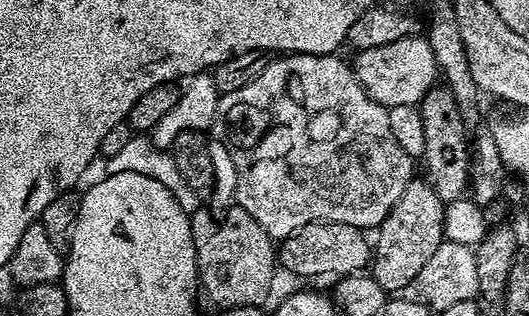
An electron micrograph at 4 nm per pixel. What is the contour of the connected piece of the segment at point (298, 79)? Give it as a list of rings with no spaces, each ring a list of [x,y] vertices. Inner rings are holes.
[[[287,54],[282,58],[275,58],[268,63],[257,78],[253,78],[241,90],[224,92],[219,97],[217,114],[213,125],[213,136],[223,140],[227,152],[231,155],[231,164],[235,167],[235,200],[234,203],[249,213],[276,241],[281,242],[286,236],[292,236],[297,229],[304,228],[306,224],[348,224],[354,228],[364,230],[378,229],[383,220],[393,210],[393,206],[405,194],[405,186],[413,178],[411,172],[411,156],[403,149],[401,141],[395,137],[395,128],[391,125],[392,113],[378,104],[359,85],[359,79],[355,77],[355,69],[350,63],[338,60],[338,55],[330,56],[301,56]]]

